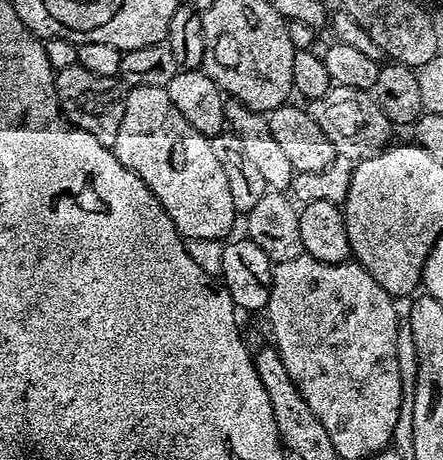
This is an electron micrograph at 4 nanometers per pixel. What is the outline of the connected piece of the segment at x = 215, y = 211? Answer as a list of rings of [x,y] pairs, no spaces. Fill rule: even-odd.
[[[140,85],[126,91],[124,118],[120,121],[120,133],[116,133],[116,141],[112,148],[114,158],[126,167],[130,174],[137,177],[140,183],[148,185],[152,193],[160,201],[162,211],[172,217],[176,229],[181,233],[183,240],[188,239],[216,239],[225,240],[234,227],[236,212],[232,205],[232,192],[228,189],[228,180],[220,161],[216,161],[212,154],[212,145],[207,136],[196,133],[180,109],[172,105],[172,97],[165,87]]]

